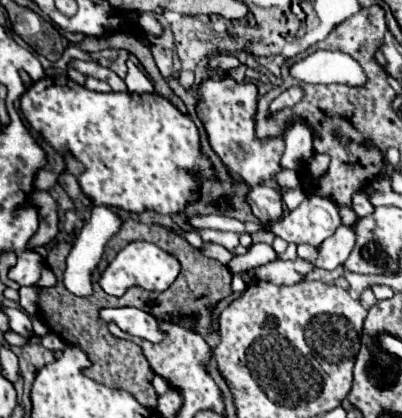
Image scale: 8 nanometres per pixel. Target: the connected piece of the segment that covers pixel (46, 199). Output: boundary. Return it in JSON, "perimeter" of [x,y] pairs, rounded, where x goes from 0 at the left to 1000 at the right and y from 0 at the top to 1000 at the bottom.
{"perimeter":[[[85,455],[70,469],[70,488],[95,498],[95,526],[100,526],[90,560],[70,574],[70,593],[85,598],[95,589],[124,584],[134,574],[134,565],[144,560],[144,512],[139,512],[144,488],[134,483],[134,474],[119,459],[95,459],[95,455]]]}

